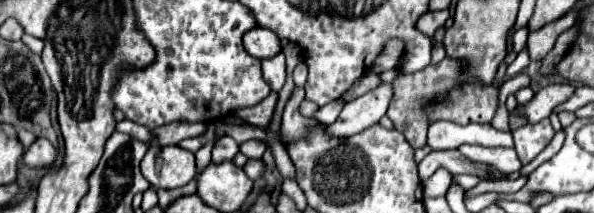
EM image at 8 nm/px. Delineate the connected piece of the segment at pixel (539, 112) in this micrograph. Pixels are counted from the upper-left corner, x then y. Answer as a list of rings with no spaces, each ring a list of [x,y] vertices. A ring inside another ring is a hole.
[[[550,84],[540,89],[528,104],[518,106],[514,112],[524,114],[534,124],[538,120],[548,118],[550,112],[558,104],[564,104],[574,92],[576,92],[576,88],[570,86],[570,84]]]

